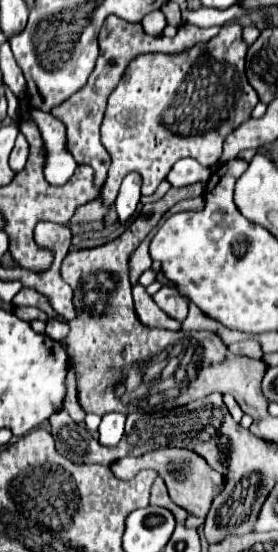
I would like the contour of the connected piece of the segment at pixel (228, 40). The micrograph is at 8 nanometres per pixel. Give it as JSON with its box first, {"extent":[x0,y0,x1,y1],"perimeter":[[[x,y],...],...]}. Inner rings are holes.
{"extent":[102,24,258,206],"perimeter":[[[228,24],[208,44],[196,44],[182,54],[138,54],[128,64],[118,86],[108,98],[108,108],[102,122],[102,144],[112,156],[108,178],[102,186],[106,206],[114,204],[122,178],[130,172],[138,172],[142,176],[144,196],[150,196],[180,158],[190,156],[206,168],[220,160],[224,138],[248,120],[258,104],[258,94],[248,84],[244,72],[246,50],[248,44],[242,40],[242,26]]]}

